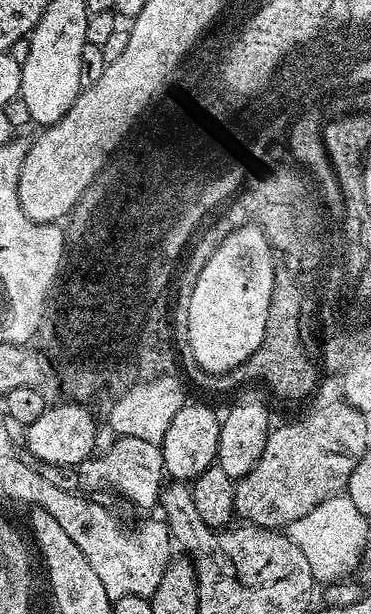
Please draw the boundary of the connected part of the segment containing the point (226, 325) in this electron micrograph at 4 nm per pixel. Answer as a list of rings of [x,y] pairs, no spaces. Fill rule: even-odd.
[[[250,223],[242,225],[238,228],[233,228],[228,233],[227,238],[219,243],[215,248],[215,253],[212,254],[211,260],[205,262],[204,270],[196,280],[195,294],[189,300],[189,346],[193,346],[195,351],[195,361],[201,367],[208,370],[222,370],[223,372],[232,372],[235,368],[244,367],[250,358],[251,352],[253,354],[259,352],[259,347],[265,334],[265,322],[267,321],[267,303],[271,301],[271,291],[275,285],[275,270],[273,263],[273,253],[271,251],[271,243],[265,238],[265,234],[259,231],[256,225]]]

